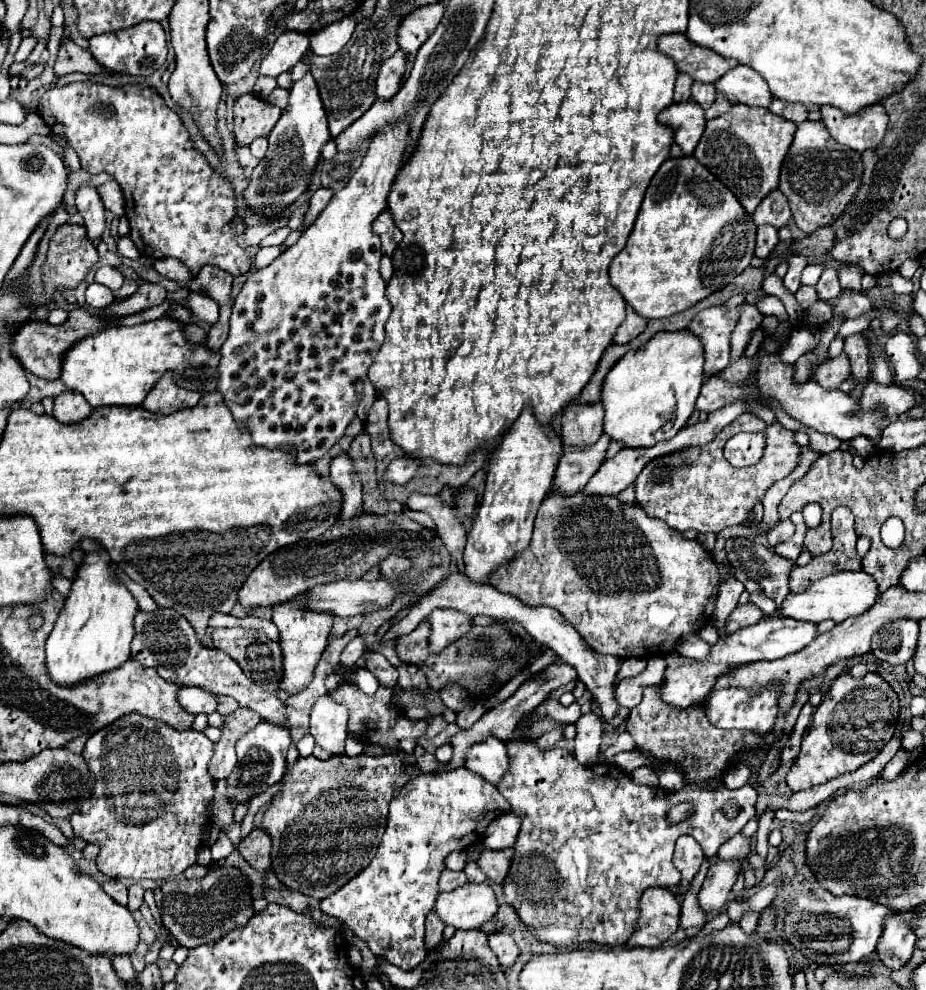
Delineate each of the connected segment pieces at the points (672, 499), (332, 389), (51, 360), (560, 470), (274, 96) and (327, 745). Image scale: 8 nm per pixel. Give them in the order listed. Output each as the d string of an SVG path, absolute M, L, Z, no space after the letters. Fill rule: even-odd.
M743 414L739 416L733 424L729 424L727 428L723 428L723 432L719 432L709 444L705 446L691 446L691 448L683 448L659 458L653 458L651 462L645 464L645 468L641 470L641 474L637 476L637 480L633 482L635 488L635 498L639 508L651 516L651 518L659 518L663 522L667 522L669 528L677 530L677 532L685 532L685 530L697 530L697 532L721 532L727 526L735 526L735 524L743 524L747 518L747 512L753 508L757 498L763 498L765 490L785 478L799 462L799 446L793 440L793 432L783 428L781 424L765 424L761 418L757 418L755 414ZM739 432L763 432L765 434L765 450L763 450L763 458L759 460L757 466L747 466L747 468L733 468L725 458L723 458L723 446L725 442L739 434Z
M405 122L401 124L393 124L387 126L385 130L381 130L375 140L371 140L369 150L361 162L361 166L357 168L357 172L351 176L351 180L347 182L347 186L339 192L335 192L335 196L331 198L331 202L327 204L327 208L317 216L317 220L303 232L303 236L297 240L295 246L291 246L289 250L285 250L277 260L273 260L269 266L253 272L247 282L243 284L243 288L239 290L239 294L235 296L233 302L233 312L231 312L231 320L229 320L229 338L225 340L225 344L221 346L221 362L219 362L219 378L217 378L217 392L223 396L227 408L231 410L235 424L239 428L245 428L253 442L257 446L263 448L273 448L273 450L283 450L283 452L295 452L297 464L315 464L317 460L321 460L331 448L333 444L339 442L339 438L345 434L347 426L353 422L355 414L357 414L357 406L359 400L363 396L363 386L367 380L367 370L373 364L383 340L385 340L385 322L391 314L391 304L385 296L385 288L387 282L381 278L379 274L379 260L381 260L381 242L379 238L373 234L371 230L371 222L387 208L387 196L391 190L391 184L399 172L399 158L403 154L403 144L407 142L407 132L409 126Z
M73 310L69 312L69 320L63 324L63 326L53 326L49 322L41 322L41 320L35 320L35 322L25 322L21 324L21 328L15 332L15 336L11 336L9 340L9 348L11 348L11 354L15 356L15 360L19 360L19 364L33 372L35 376L39 378L47 378L47 380L55 380L59 376L59 364L61 364L61 356L63 352L79 338L87 336L87 332L95 332L97 328L103 328L105 324L91 316L89 312L85 310Z
M603 434L591 448L573 448L563 452L553 478L553 492L559 496L573 496L573 492L581 490L605 460L607 446L609 438Z
M275 88L265 100L267 100L269 104L275 104L275 106L279 106L279 108L285 108L285 106L287 106L287 96L289 96L287 90L283 90L283 88Z
M321 696L311 710L309 732L329 754L343 754L348 737L348 710L329 696Z

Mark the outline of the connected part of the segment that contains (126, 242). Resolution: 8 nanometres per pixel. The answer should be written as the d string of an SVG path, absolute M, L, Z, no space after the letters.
M119 236L117 242L115 242L115 248L117 248L117 252L121 256L125 256L129 260L137 260L139 258L139 250L135 248L135 244L133 244L133 240L129 236Z

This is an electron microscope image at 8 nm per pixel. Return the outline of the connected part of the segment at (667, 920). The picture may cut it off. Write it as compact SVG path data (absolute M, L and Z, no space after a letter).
M647 888L641 900L641 916L629 946L659 948L677 928L681 900L667 888Z

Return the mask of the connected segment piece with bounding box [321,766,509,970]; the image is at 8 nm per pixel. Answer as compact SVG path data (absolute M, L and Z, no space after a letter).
M465 766L447 772L421 774L409 780L389 804L387 828L371 864L363 868L363 872L359 872L355 880L349 880L343 888L339 888L339 892L333 892L325 900L321 900L321 910L349 926L361 940L367 942L375 956L383 956L387 962L401 970L413 970L427 956L427 950L423 946L425 916L431 912L435 896L439 894L437 880L441 870L445 868L445 856L453 850L463 850L475 842L481 842L489 822L505 814L507 810L509 804L499 794L499 790Z

